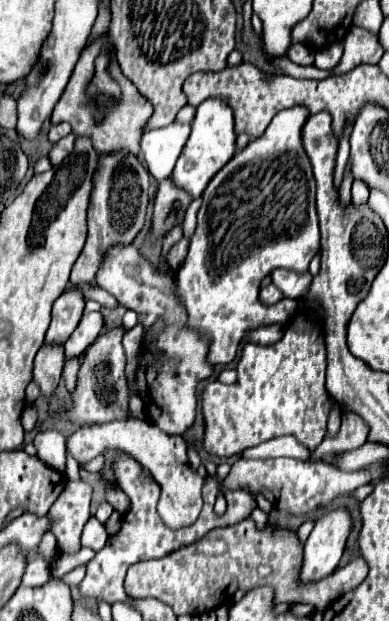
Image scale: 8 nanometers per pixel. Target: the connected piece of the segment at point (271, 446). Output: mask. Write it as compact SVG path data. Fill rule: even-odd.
M276 437L272 441L262 443L260 447L246 449L242 457L246 459L266 459L266 457L292 457L300 461L308 461L312 451L304 445L300 445L294 437Z

